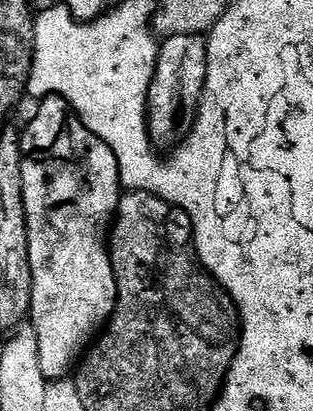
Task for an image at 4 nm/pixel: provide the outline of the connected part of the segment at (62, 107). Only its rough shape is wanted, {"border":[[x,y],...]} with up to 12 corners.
{"border":[[48,95],[21,131],[45,380],[113,316],[115,153]]}

